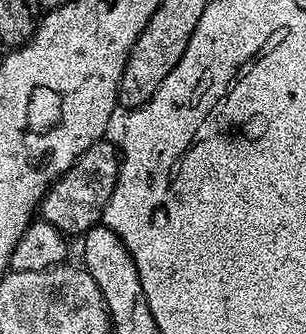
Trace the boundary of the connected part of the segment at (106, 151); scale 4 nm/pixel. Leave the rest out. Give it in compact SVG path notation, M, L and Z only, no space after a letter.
M105 138L94 142L94 146L83 152L74 162L74 166L66 170L66 174L59 176L48 187L48 193L40 201L39 215L46 222L50 222L50 226L63 232L65 237L83 237L84 233L103 221L106 202L110 202L110 194L114 194L114 186L120 173L121 153L110 140Z

